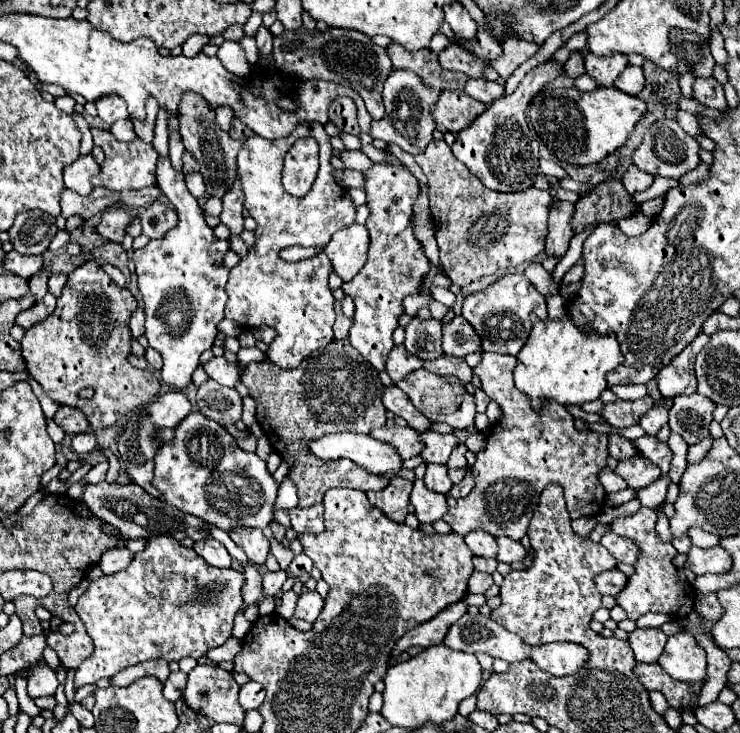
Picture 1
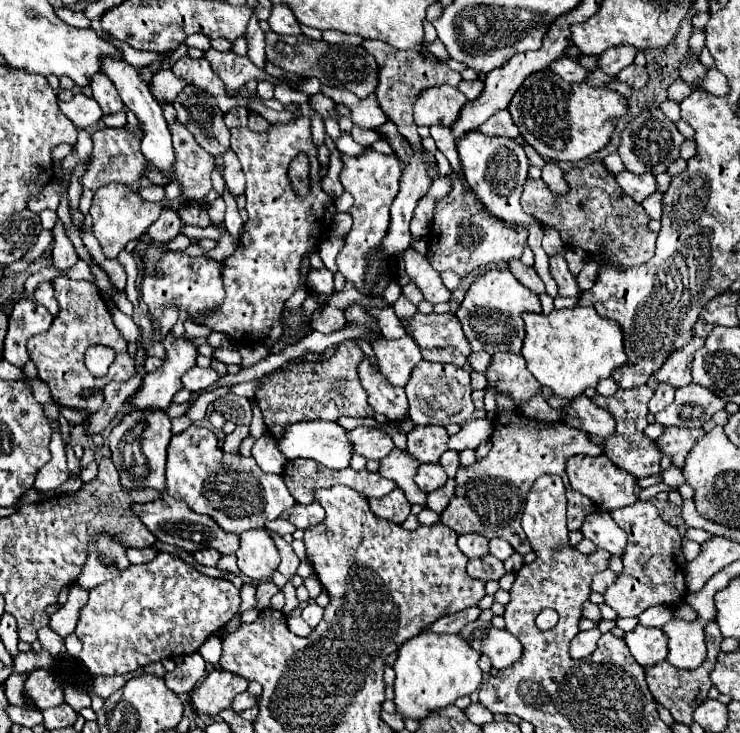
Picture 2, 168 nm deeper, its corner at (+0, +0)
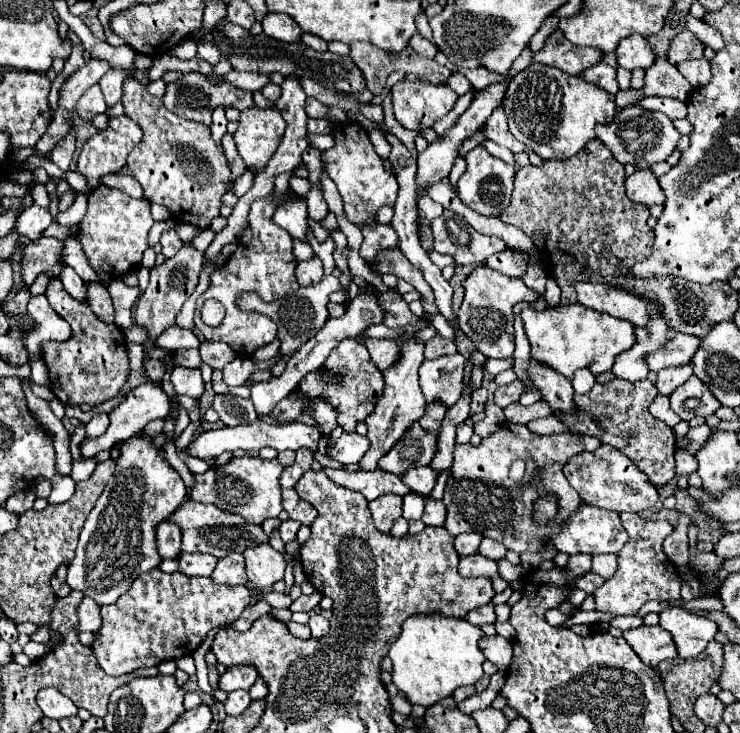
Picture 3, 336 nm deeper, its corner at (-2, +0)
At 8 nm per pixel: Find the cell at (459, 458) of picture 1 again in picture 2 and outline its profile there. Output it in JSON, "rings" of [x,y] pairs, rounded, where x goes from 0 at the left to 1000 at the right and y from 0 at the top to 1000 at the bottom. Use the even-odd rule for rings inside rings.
{"rings":[[[638,572],[624,580],[624,585],[608,596],[605,610],[611,615],[627,615],[627,613],[643,613],[651,602],[657,602],[665,593],[665,574],[659,572]]]}

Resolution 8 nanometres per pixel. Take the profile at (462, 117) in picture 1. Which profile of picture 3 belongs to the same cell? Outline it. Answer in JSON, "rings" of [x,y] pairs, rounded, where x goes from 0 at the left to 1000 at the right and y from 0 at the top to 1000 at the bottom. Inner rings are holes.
{"rings":[[[541,111],[530,119],[532,160],[559,179],[581,176],[616,143],[619,127],[605,116],[578,116],[570,111]]]}

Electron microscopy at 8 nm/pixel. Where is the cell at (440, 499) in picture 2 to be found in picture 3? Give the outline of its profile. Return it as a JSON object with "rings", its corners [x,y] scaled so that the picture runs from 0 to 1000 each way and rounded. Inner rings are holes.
{"rings":[[[576,678],[576,694],[570,711],[576,716],[600,716],[600,708],[603,708],[603,689],[597,683]]]}

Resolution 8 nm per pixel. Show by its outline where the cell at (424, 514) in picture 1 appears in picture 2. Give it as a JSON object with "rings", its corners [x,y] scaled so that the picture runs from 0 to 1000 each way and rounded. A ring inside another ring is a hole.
{"rings":[[[532,610],[516,629],[511,645],[522,653],[530,653],[538,659],[538,664],[546,670],[554,686],[576,689],[576,673],[568,670],[559,659],[559,648],[565,640],[568,629],[559,621],[551,621],[551,615],[543,615]]]}

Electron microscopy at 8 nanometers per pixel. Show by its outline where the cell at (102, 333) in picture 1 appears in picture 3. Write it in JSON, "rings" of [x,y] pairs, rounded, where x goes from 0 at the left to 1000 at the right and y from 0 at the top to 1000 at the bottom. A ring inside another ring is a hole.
{"rings":[[[78,378],[68,381],[62,405],[73,424],[89,435],[97,446],[97,457],[89,465],[57,468],[57,490],[68,506],[68,531],[86,553],[135,553],[151,544],[173,517],[176,490],[170,462],[157,441],[141,441],[132,435],[119,411],[105,411],[89,400]]]}

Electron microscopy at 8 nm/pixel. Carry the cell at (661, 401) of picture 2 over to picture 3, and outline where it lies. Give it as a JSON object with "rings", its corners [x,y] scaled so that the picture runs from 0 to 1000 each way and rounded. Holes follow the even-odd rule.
{"rings":[[[935,495],[927,501],[905,501],[900,506],[892,506],[889,520],[886,520],[886,531],[892,539],[903,542],[911,533],[911,528],[919,528],[932,512],[935,512]]]}

